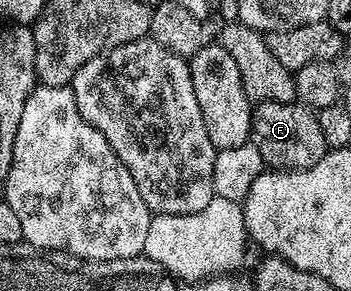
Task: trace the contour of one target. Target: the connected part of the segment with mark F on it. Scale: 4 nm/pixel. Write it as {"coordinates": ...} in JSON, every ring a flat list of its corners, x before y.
{"coordinates":[[299,101,291,103,258,103,252,108,252,133,250,142,262,153,265,168,277,171,301,171,310,169,310,165,318,165,322,157,329,152,329,147,322,137,319,117,313,108,305,107]]}

